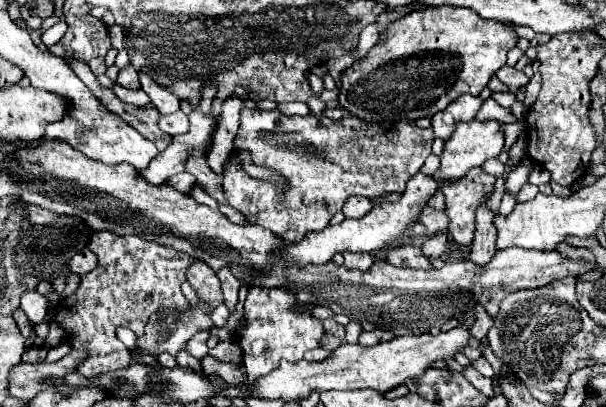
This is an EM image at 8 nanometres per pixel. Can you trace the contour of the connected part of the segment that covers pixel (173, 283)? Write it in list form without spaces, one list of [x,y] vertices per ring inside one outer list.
[[[97,231],[89,241],[89,249],[99,257],[93,271],[81,275],[81,283],[73,295],[57,303],[57,323],[65,329],[67,341],[77,347],[89,349],[89,359],[77,367],[77,373],[95,377],[101,373],[117,371],[129,365],[129,350],[116,337],[119,325],[129,327],[137,337],[145,335],[145,323],[149,315],[165,307],[185,311],[189,301],[181,293],[181,285],[187,281],[189,263],[195,263],[191,255],[175,251],[173,247],[159,245],[155,241],[141,239],[137,235],[117,235],[111,231]]]

